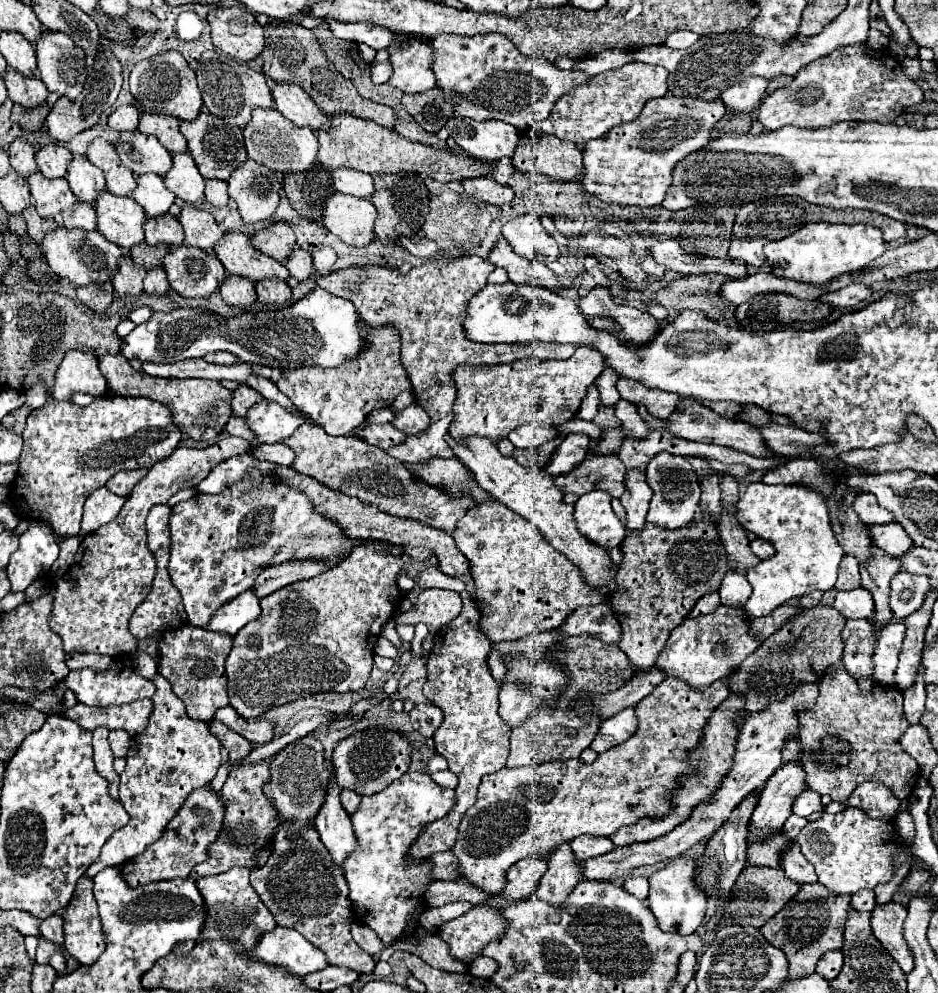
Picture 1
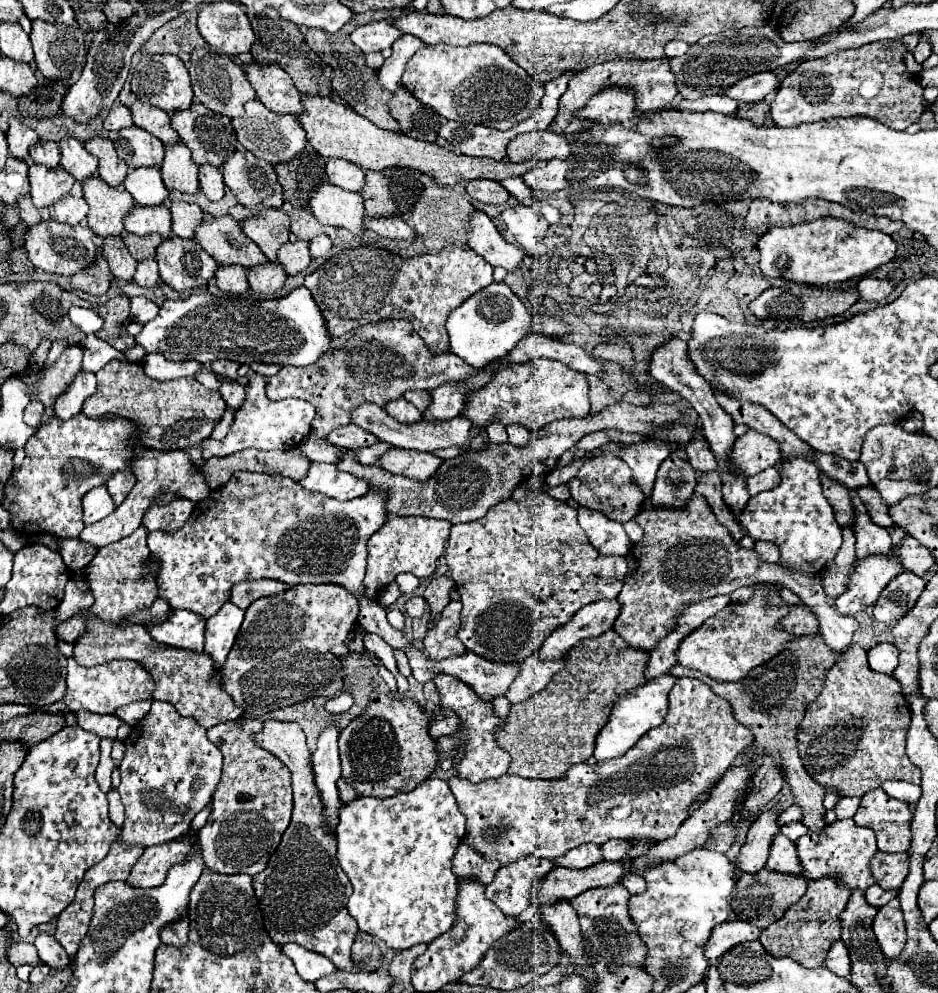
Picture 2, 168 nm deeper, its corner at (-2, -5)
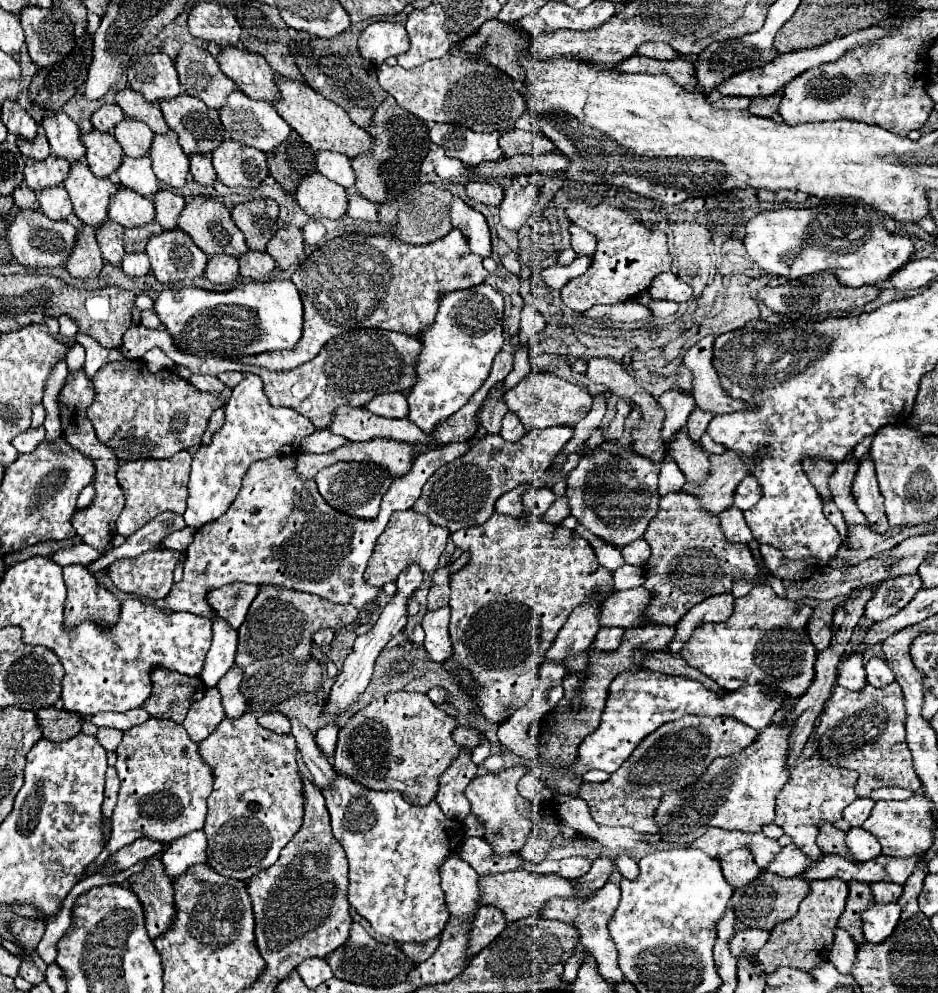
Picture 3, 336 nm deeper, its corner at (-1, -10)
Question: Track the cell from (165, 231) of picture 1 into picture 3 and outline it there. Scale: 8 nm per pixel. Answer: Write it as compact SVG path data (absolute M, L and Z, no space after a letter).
M121 186L119 192L111 198L109 218L123 228L137 228L155 220L155 204L153 200Z

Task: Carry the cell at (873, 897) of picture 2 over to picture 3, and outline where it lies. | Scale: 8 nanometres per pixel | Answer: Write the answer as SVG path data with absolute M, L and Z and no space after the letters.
M875 882L871 886L871 890L873 890L875 904L893 904L893 902L899 900L899 896L903 892L903 886L889 884L889 882Z

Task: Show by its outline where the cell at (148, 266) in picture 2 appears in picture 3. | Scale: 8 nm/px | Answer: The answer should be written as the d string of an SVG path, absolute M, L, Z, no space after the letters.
M125 254L121 266L123 266L123 272L131 278L147 276L151 272L151 264L149 264L147 254Z

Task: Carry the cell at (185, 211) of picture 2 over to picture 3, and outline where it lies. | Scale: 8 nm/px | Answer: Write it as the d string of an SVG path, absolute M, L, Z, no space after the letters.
M159 190L155 194L155 212L157 212L157 222L161 224L163 230L177 230L177 220L179 214L185 208L185 200L169 190Z

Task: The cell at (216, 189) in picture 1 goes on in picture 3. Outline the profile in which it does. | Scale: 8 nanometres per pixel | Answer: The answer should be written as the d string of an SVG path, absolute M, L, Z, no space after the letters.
M193 154L191 156L191 176L195 182L199 182L203 186L213 186L217 180L217 174L211 164L211 158L203 156L203 154Z

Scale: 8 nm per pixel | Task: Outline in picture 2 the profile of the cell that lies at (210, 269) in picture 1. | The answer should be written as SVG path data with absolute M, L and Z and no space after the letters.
M168 237L156 249L160 279L176 291L202 287L214 277L218 263L194 241Z

